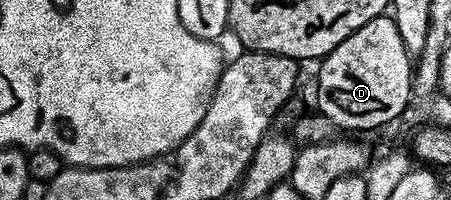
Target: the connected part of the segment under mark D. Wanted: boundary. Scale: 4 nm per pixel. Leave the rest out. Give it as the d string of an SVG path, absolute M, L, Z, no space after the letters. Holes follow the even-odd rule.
M391 16L362 24L319 63L316 102L336 126L344 130L372 130L403 115L412 96L413 59L408 57ZM321 65L321 66L320 66Z

